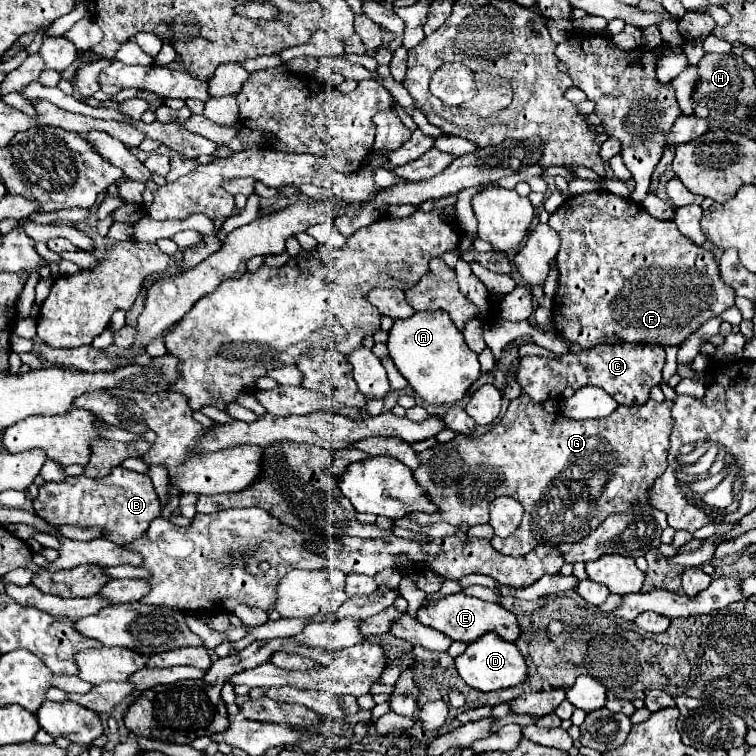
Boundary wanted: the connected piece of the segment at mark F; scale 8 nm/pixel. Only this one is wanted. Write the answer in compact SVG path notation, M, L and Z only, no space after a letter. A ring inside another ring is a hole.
M609 191L569 197L551 215L549 227L561 237L557 255L559 289L553 299L553 321L557 333L571 341L571 351L589 349L595 343L617 343L619 339L681 345L707 319L721 315L735 303L735 293L723 283L713 253L681 235L675 221L659 221L631 199L617 197Z

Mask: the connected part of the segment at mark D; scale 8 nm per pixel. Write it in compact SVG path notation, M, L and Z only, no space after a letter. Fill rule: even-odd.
M487 633L487 637L479 637L479 641L473 641L467 645L467 651L455 659L455 667L459 671L459 677L477 691L497 691L521 685L527 681L527 663L517 649L515 643L503 641L501 637L495 637L495 633Z

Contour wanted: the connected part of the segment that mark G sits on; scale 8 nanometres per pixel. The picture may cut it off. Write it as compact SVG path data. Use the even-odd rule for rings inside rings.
M521 395L509 403L503 419L493 425L483 437L455 437L449 443L437 443L435 447L419 453L421 467L415 469L415 479L439 505L439 513L425 515L413 513L411 519L419 525L447 521L451 525L477 525L485 523L485 507L501 495L517 499L523 507L521 529L509 539L491 539L491 545L503 555L523 555L535 545L559 545L575 543L595 531L609 515L629 513L633 503L647 503L647 489L651 489L655 477L667 469L669 435L671 435L671 401L657 403L649 399L641 407L619 405L611 415L587 421L567 421L561 413L547 413L541 403Z

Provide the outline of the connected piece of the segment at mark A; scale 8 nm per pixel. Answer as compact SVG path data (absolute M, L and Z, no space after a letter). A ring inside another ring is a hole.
M421 311L409 319L395 321L389 331L387 347L399 373L409 381L413 391L431 405L445 405L463 399L467 389L481 375L477 355L467 347L463 333L451 325L451 319L445 313Z

